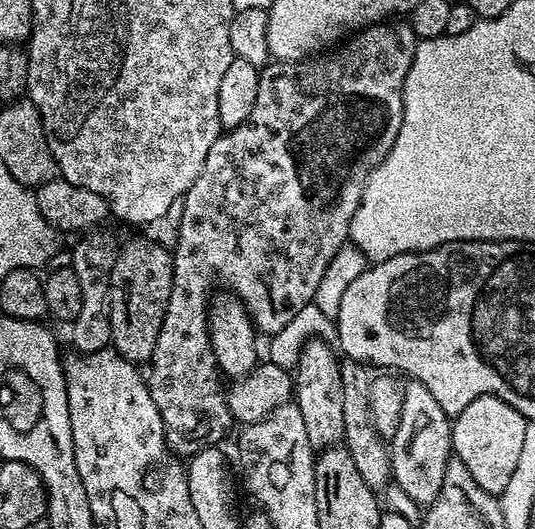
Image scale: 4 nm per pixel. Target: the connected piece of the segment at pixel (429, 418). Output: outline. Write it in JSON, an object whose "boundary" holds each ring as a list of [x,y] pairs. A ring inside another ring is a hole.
{"boundary":[[[410,379],[403,386],[403,408],[400,409],[400,429],[389,440],[390,473],[392,483],[404,489],[419,505],[428,505],[440,491],[440,481],[444,479],[446,462],[452,458],[450,433],[452,419],[440,409],[440,401],[420,385],[420,381]]]}

